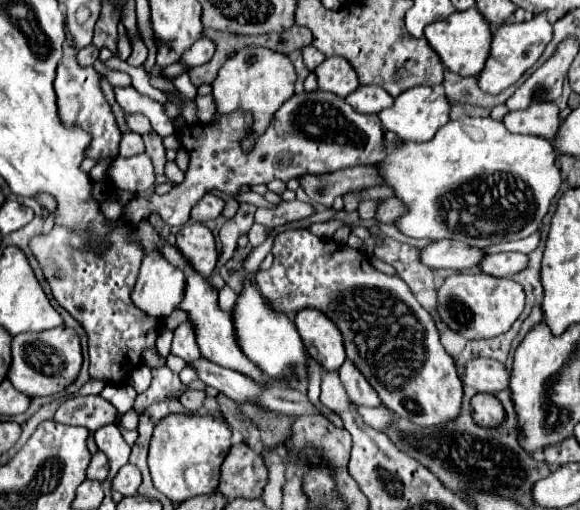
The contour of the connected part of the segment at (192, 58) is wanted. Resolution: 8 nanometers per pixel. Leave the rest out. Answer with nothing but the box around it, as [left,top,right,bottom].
[179,37,215,69]

